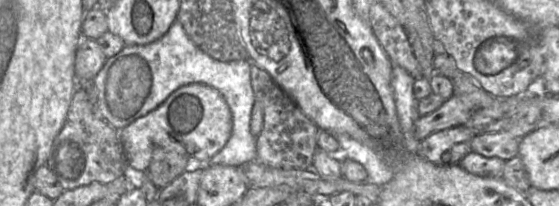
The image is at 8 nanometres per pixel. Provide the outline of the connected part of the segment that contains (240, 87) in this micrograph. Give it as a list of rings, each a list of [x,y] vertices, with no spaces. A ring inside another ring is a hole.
[[[175,20],[169,30],[160,39],[145,45],[125,46],[118,54],[108,58],[94,77],[93,83],[97,90],[98,105],[101,114],[116,130],[122,130],[135,120],[157,109],[175,90],[192,84],[200,83],[217,89],[232,113],[232,132],[226,145],[203,165],[242,166],[257,159],[257,137],[251,133],[251,114],[255,102],[255,95],[251,86],[250,60],[236,60],[223,62],[216,60],[202,51],[187,35],[179,20]]]

